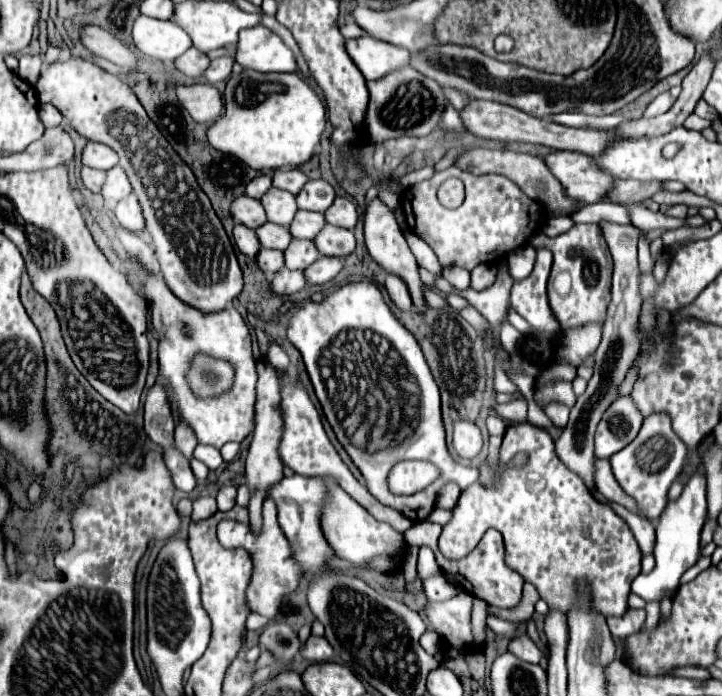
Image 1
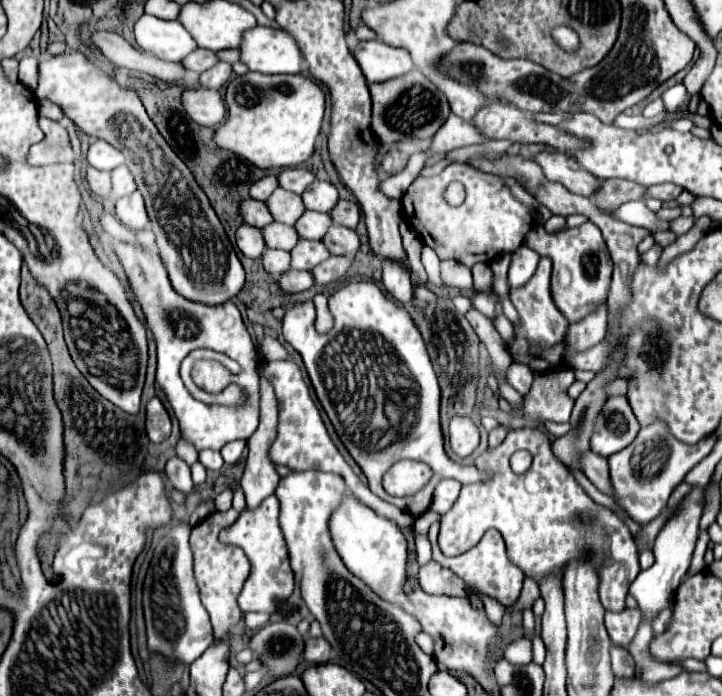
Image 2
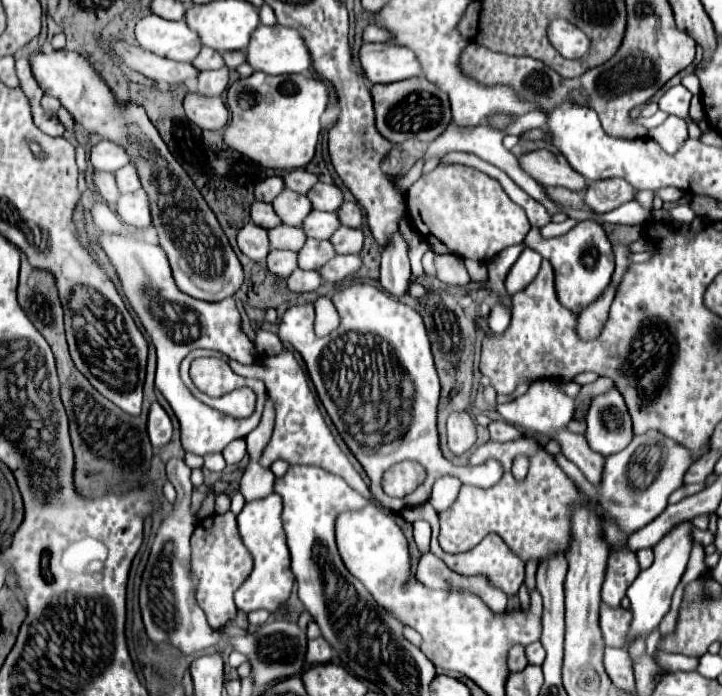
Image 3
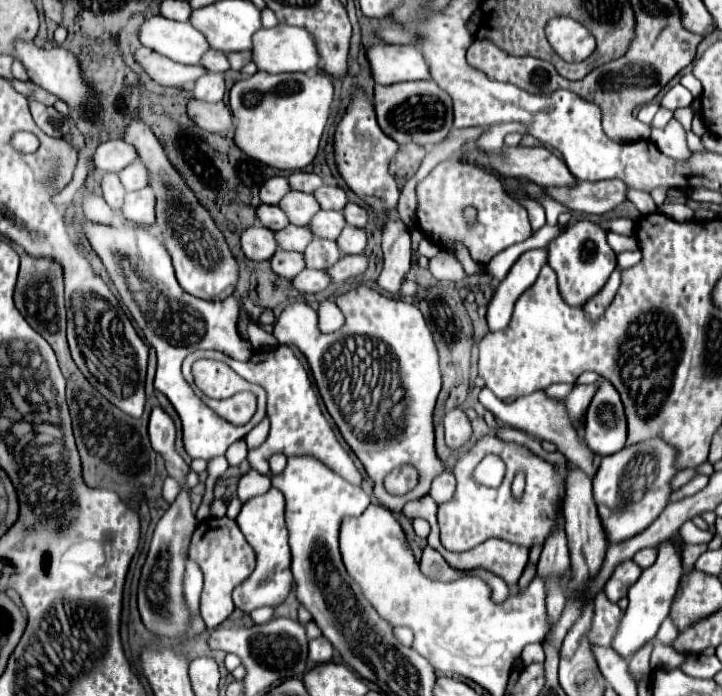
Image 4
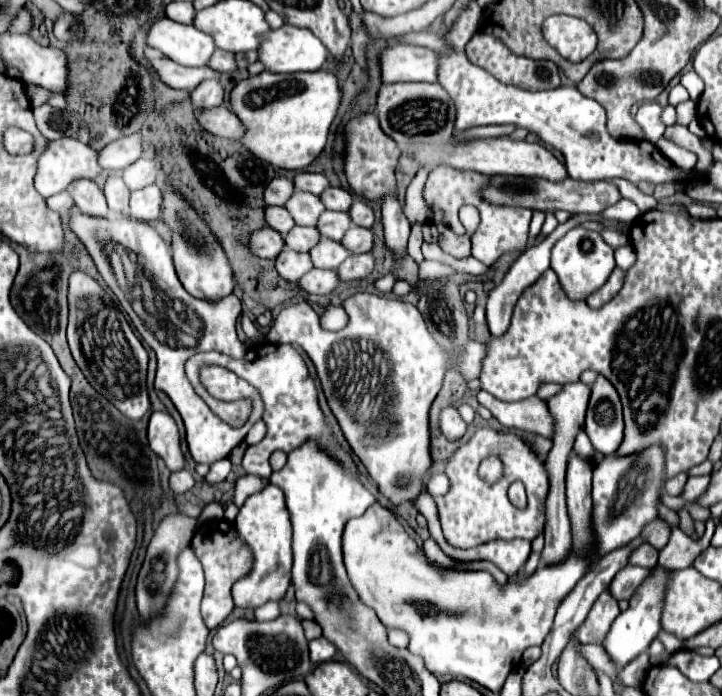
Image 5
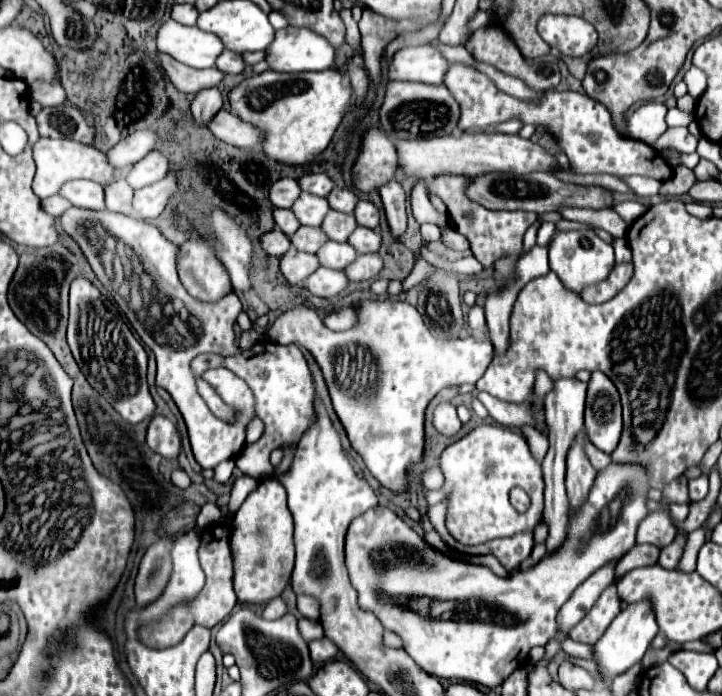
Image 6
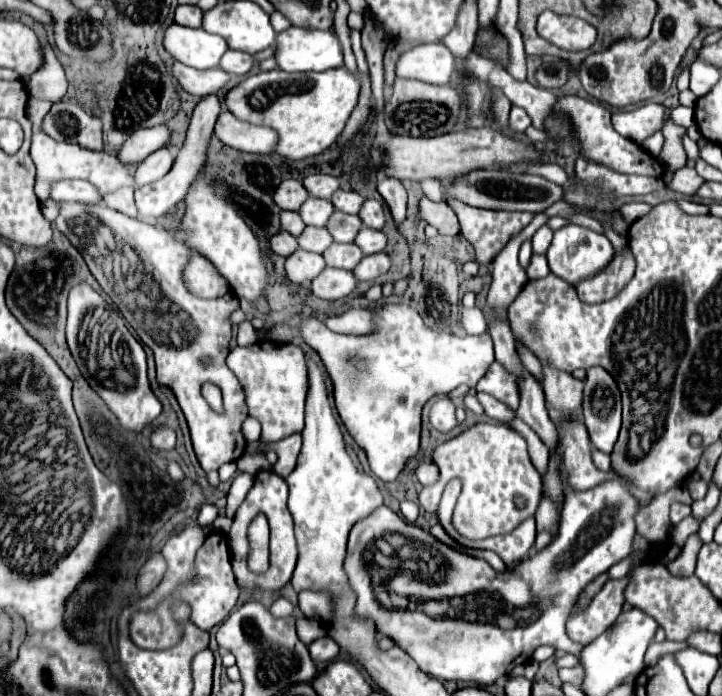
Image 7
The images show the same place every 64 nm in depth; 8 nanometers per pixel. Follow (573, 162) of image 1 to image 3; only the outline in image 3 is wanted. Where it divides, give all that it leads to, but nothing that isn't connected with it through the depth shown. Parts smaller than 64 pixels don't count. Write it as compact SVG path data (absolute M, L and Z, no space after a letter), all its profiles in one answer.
M534 150L520 156L520 166L544 186L564 186L580 194L588 188L588 180L580 176L562 154L552 154L550 150Z

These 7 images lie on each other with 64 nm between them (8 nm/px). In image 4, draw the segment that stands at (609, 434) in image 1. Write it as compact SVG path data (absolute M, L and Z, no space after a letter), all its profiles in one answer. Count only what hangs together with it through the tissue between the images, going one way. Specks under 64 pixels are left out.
M602 380L586 412L586 444L600 456L616 454L626 446L626 416L616 388Z

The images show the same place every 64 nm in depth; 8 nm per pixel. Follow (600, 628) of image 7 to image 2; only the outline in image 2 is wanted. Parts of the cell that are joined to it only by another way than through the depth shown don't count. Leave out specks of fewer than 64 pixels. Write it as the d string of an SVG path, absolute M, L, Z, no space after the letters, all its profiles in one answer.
M626 608L624 612L606 612L606 628L614 644L628 646L642 622L640 610Z

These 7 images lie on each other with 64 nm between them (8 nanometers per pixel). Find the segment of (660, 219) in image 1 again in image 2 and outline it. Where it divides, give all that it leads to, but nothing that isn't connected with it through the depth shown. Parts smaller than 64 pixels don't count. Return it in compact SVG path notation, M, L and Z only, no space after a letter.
M642 200L628 202L628 204L620 206L618 212L616 212L616 218L624 220L628 224L634 224L634 226L648 228L650 232L660 232L660 230L668 230L670 228L670 222L660 220L656 216L656 212L652 212L652 210L646 208L646 204Z

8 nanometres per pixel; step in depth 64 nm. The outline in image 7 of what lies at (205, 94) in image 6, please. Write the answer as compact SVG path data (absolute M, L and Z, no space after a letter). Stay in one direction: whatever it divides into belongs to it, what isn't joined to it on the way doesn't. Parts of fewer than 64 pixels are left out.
M210 94L210 96L204 96L200 98L200 102L196 104L194 112L192 112L192 122L190 122L190 128L188 128L188 134L186 134L186 142L184 146L180 148L178 152L178 158L174 162L174 166L170 168L170 172L154 182L154 184L148 184L148 186L142 186L136 190L136 208L138 208L138 218L160 218L164 216L170 208L174 208L180 200L184 200L192 180L196 178L196 174L200 172L200 168L204 166L204 160L206 160L206 146L208 146L208 140L212 136L212 128L216 124L216 118L220 114L220 100L216 94Z

